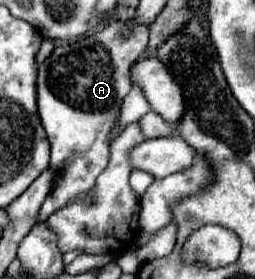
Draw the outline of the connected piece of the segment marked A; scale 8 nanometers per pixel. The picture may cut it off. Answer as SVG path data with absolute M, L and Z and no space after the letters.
M110 21L106 29L82 37L84 41L74 41L76 45L60 45L52 51L52 55L40 63L38 67L38 81L36 81L36 93L38 93L38 115L42 119L42 125L46 129L48 141L50 141L50 167L58 169L58 177L54 183L54 189L50 197L44 201L44 205L38 211L36 223L46 221L54 211L66 207L68 203L80 201L84 205L92 203L92 187L98 179L98 175L106 169L108 163L108 145L110 145L110 131L114 127L114 121L120 113L122 99L130 93L130 67L132 63L144 53L148 43L148 29L140 27L130 37L122 39L120 29L124 23Z

